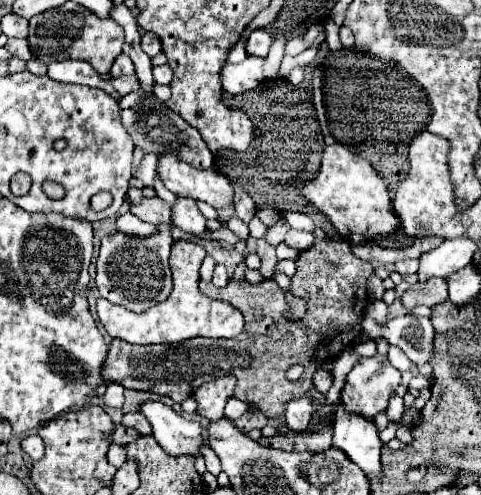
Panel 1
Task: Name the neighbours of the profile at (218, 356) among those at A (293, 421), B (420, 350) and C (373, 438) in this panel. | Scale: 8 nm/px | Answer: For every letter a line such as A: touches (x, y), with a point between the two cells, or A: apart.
A: touches (311, 412)
B: touches (362, 325)
C: touches (333, 429)

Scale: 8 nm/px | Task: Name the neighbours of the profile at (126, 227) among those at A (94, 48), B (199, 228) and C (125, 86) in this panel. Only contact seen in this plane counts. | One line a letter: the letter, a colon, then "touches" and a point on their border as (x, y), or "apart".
A: apart
B: apart
C: apart

